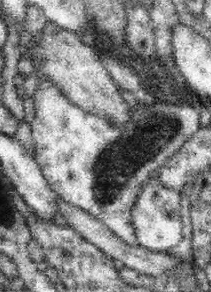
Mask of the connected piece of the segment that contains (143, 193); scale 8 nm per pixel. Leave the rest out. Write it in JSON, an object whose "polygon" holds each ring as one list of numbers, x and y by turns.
{"polygon":[[148,177,142,181,140,193,136,195,130,207,130,220,134,231,134,246,152,253,169,253,181,240,182,236,182,195,172,187,167,187,160,178]]}

